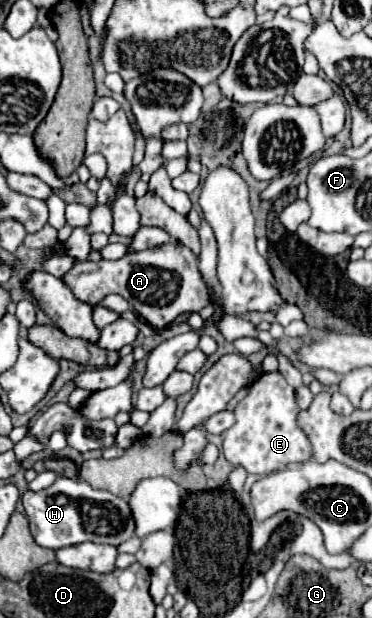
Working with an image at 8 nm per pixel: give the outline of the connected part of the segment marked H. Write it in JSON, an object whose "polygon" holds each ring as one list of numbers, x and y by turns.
{"polygon":[[57,477,57,481,43,489,43,491,27,491,23,497,25,515,31,525,31,533,35,541,41,547,49,549,61,549,69,545,77,545,83,541,93,543,107,543,107,545,119,545,133,537,133,517,129,511,129,505,123,497,117,497,109,491,93,489,89,483,81,479,69,479,69,477]]}

